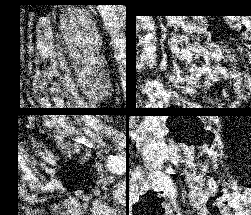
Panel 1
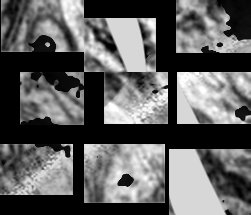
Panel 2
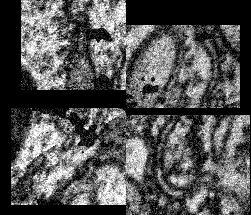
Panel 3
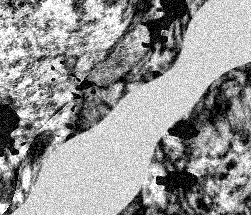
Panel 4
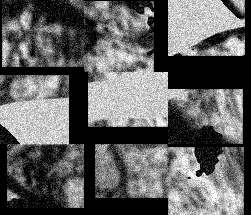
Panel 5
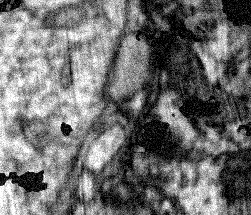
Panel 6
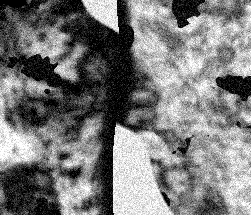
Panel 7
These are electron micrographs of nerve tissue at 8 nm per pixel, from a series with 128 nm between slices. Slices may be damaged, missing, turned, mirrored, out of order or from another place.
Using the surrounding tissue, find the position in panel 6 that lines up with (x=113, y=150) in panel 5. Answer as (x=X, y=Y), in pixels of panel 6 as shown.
(x=125, y=38)

